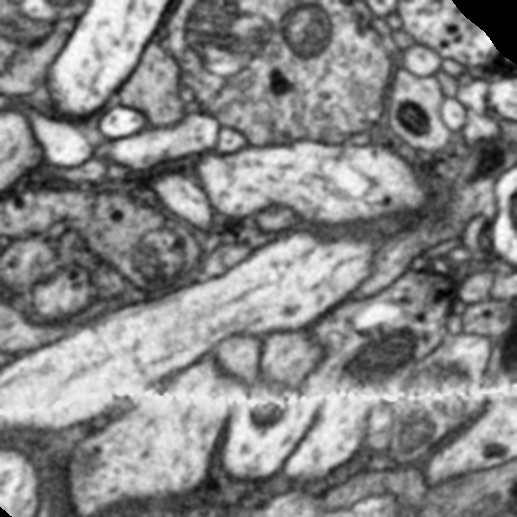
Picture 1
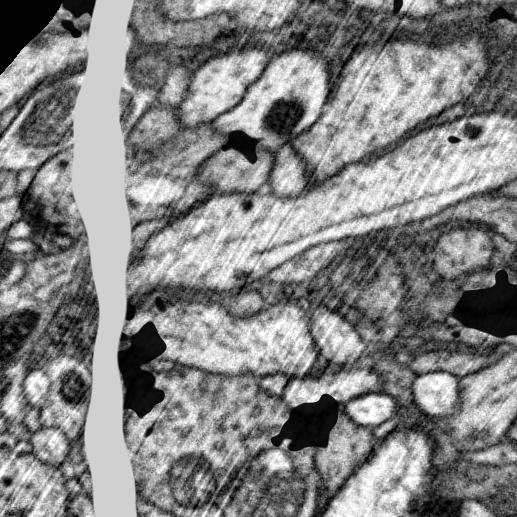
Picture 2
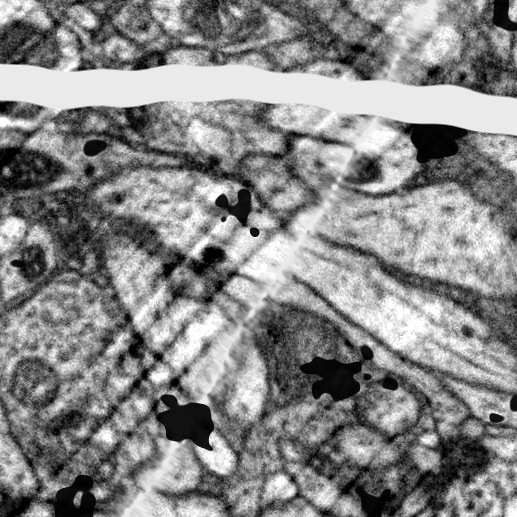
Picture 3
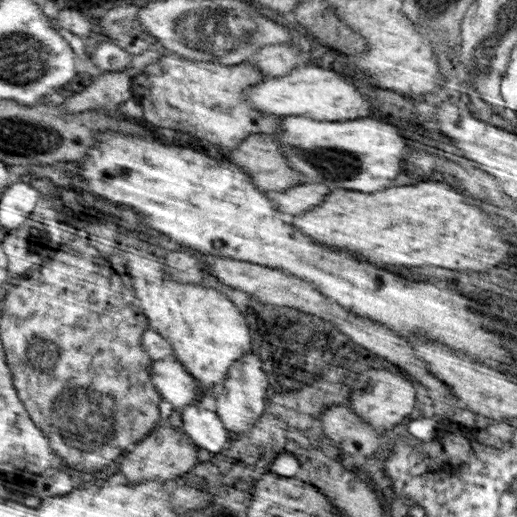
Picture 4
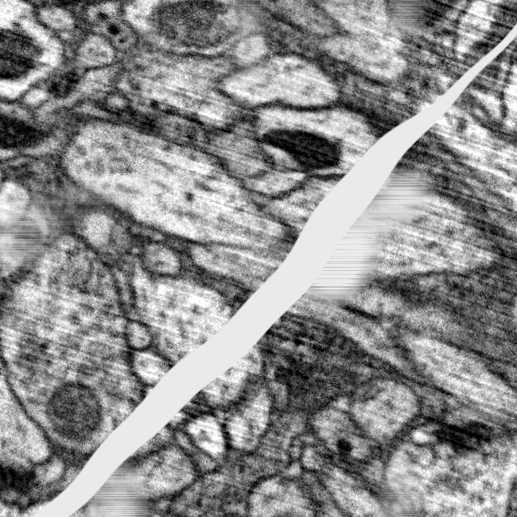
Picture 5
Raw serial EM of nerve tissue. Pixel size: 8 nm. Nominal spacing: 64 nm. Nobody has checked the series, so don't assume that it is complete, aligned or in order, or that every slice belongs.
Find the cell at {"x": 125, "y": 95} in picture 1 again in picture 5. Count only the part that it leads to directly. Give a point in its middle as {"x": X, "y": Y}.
{"x": 166, "y": 473}

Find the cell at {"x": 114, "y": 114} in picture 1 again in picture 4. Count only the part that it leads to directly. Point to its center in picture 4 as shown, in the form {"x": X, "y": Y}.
{"x": 204, "y": 428}

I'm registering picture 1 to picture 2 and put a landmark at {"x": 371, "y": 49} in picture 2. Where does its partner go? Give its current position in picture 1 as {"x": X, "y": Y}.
{"x": 192, "y": 475}

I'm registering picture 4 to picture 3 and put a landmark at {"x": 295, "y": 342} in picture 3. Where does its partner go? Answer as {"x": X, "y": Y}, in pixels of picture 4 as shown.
{"x": 293, "y": 336}

